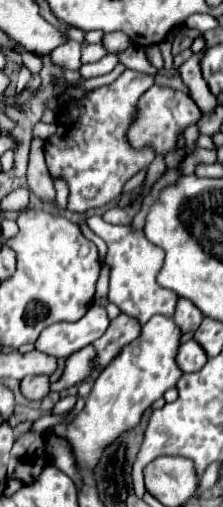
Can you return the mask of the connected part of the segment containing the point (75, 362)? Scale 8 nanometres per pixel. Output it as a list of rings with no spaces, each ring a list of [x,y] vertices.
[[[86,346],[84,350],[78,350],[76,354],[72,354],[68,360],[66,360],[66,370],[64,370],[64,378],[60,378],[56,384],[52,384],[52,390],[64,390],[64,388],[70,388],[70,386],[76,386],[80,384],[84,378],[88,378],[94,370],[92,366],[92,346]]]

